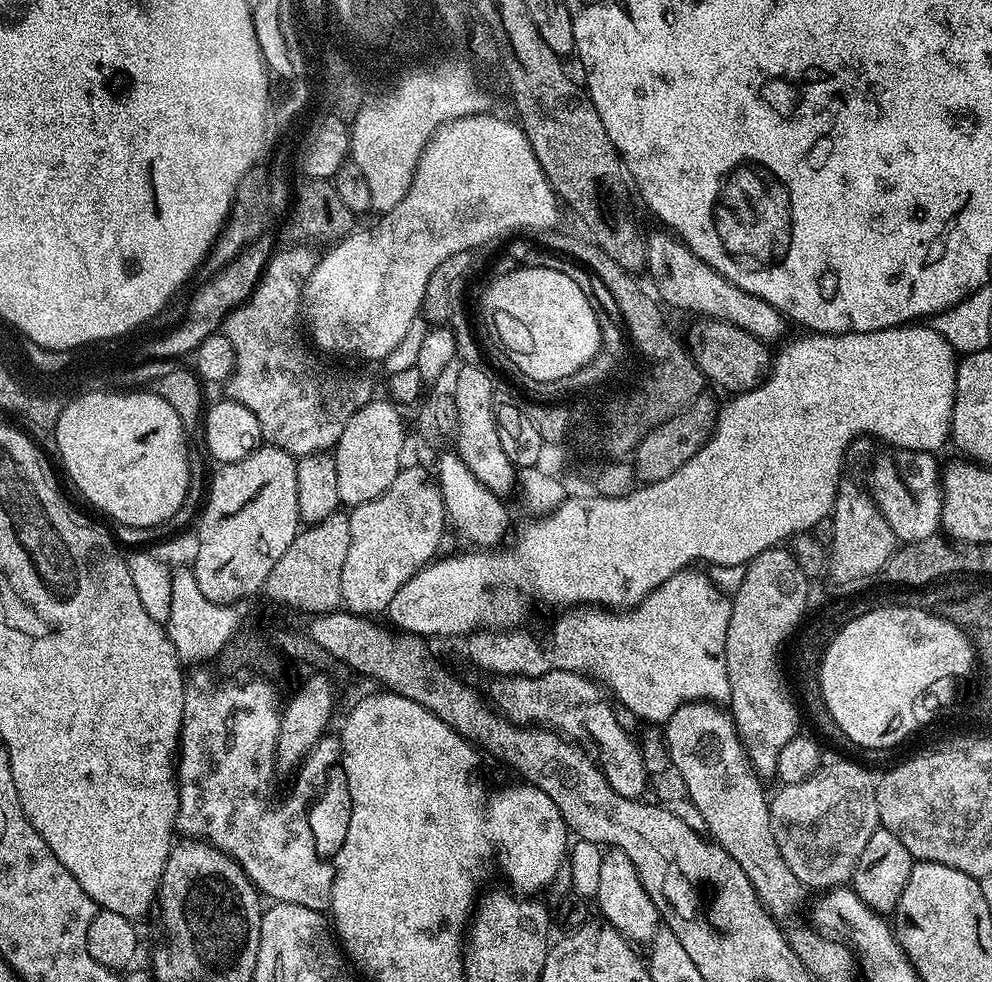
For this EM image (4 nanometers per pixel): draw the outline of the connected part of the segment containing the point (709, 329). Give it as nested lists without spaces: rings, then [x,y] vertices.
[[[704,318],[699,322],[701,324],[693,326],[692,337],[686,340],[686,344],[705,381],[712,383],[713,380],[718,387],[725,388],[728,394],[748,392],[758,387],[770,371],[769,345],[754,334],[728,324],[725,320]]]

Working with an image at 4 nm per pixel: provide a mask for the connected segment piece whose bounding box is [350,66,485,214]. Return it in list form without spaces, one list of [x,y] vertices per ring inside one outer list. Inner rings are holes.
[[[461,66],[443,67],[439,71],[417,71],[413,75],[407,75],[394,90],[381,90],[373,100],[365,99],[350,124],[352,133],[350,160],[358,164],[370,186],[372,208],[378,210],[377,213],[383,214],[398,206],[398,202],[402,202],[402,198],[406,198],[410,190],[420,156],[432,141],[432,136],[441,126],[449,124],[452,120],[484,114],[484,105],[485,97],[477,89],[473,75]]]

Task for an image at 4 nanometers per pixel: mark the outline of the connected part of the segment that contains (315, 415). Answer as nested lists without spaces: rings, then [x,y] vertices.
[[[274,255],[256,288],[243,304],[233,308],[222,325],[223,336],[230,338],[236,351],[236,370],[226,381],[227,395],[246,406],[254,418],[258,418],[260,435],[271,447],[284,448],[297,458],[335,449],[338,438],[342,438],[342,430],[346,430],[346,422],[350,422],[352,415],[366,406],[374,396],[374,392],[366,385],[360,384],[358,377],[327,372],[304,349],[304,344],[296,333],[296,320],[298,324],[298,309],[305,282],[305,277],[299,276],[299,272],[294,257]]]

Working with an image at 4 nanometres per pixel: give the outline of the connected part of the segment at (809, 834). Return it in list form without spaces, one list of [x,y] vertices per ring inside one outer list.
[[[840,760],[837,764],[828,764],[825,763],[823,766],[816,769],[814,774],[810,774],[803,780],[802,782],[794,782],[793,784],[785,784],[783,786],[777,787],[777,792],[774,791],[770,796],[770,803],[768,805],[768,809],[770,810],[770,830],[774,830],[774,842],[778,842],[778,850],[782,850],[782,859],[786,862],[786,866],[790,866],[790,870],[794,874],[794,878],[798,878],[798,882],[805,889],[808,888],[824,888],[820,890],[831,890],[833,888],[839,888],[841,886],[847,885],[849,881],[852,879],[852,875],[854,874],[854,870],[856,869],[856,863],[858,862],[858,858],[862,858],[862,849],[866,847],[866,842],[870,842],[870,834],[874,834],[877,828],[880,827],[880,819],[878,818],[878,798],[876,797],[876,780],[874,776],[871,776],[870,773],[867,772],[866,769],[863,768],[860,764],[851,764],[848,760]]]

